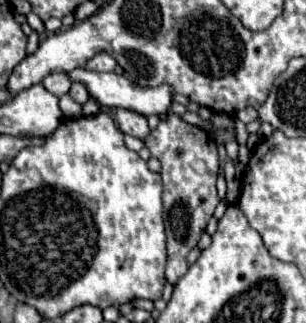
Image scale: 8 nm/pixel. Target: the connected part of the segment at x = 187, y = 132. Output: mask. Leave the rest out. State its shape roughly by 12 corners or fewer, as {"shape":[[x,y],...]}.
{"shape":[[169,113],[161,161],[167,281],[189,269],[219,195],[215,141]]}

